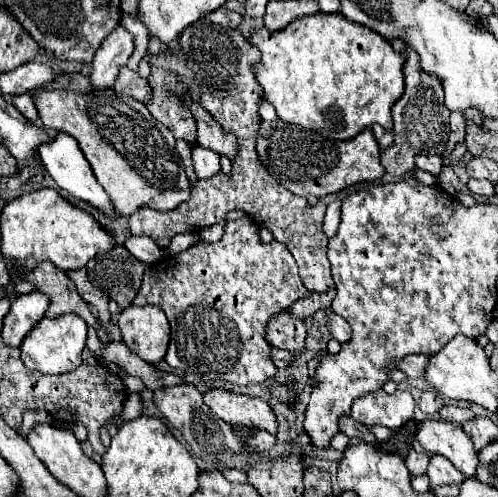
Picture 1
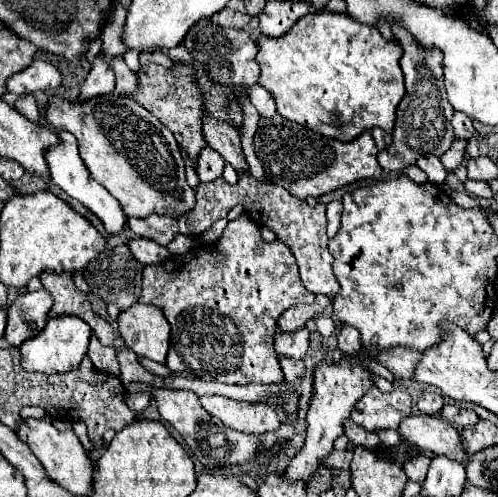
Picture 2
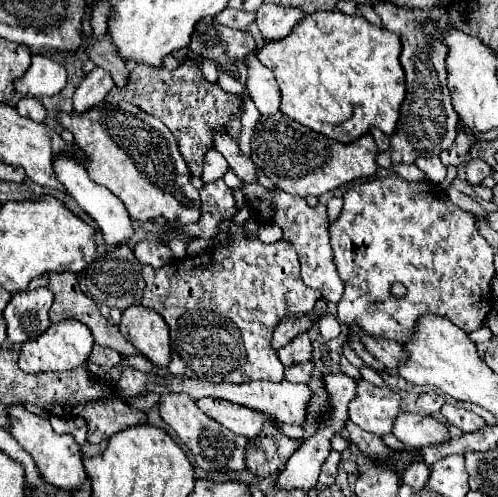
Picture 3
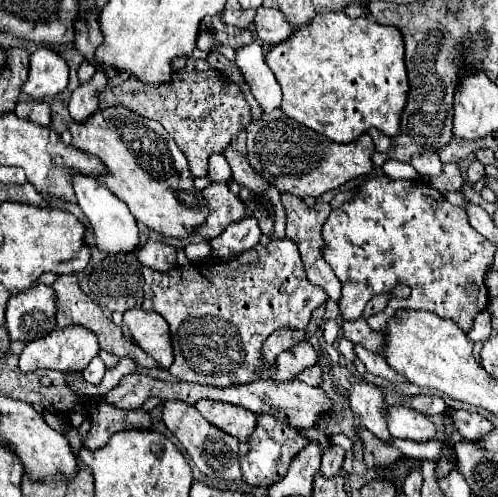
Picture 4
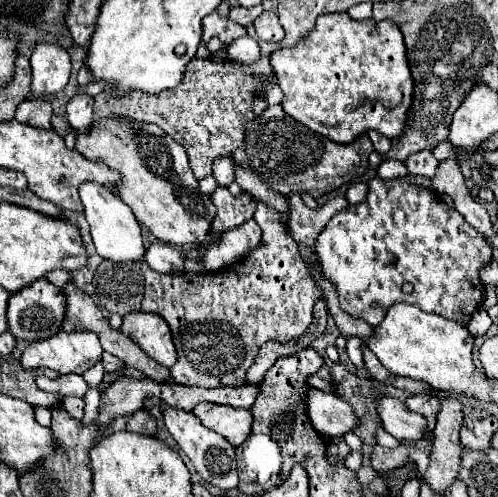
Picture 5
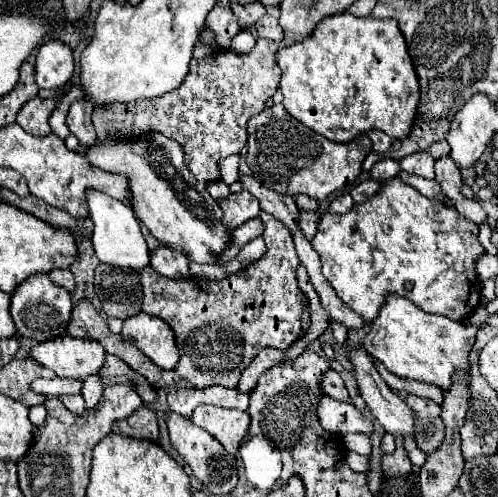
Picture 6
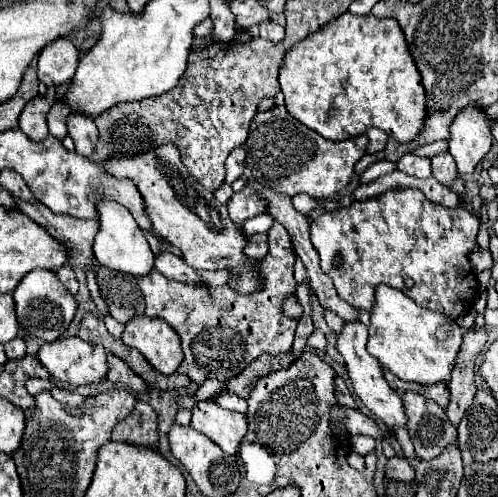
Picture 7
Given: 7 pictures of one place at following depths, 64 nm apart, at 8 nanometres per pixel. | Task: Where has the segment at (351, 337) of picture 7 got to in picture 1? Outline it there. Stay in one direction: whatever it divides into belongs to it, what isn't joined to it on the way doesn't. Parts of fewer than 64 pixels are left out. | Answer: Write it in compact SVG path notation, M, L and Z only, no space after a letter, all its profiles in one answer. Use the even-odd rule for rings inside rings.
M426 420L418 426L416 438L426 452L446 456L466 478L474 478L478 452L472 446L472 438L462 432L462 426L444 420Z

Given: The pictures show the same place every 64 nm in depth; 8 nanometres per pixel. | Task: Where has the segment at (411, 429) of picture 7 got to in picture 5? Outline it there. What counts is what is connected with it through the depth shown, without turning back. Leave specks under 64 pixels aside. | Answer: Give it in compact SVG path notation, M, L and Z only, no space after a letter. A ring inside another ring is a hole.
M432 394L410 396L410 398L406 400L406 404L408 404L408 408L420 412L424 418L430 418L430 420L434 420L436 414L440 412L440 400L438 400L436 396L432 396Z

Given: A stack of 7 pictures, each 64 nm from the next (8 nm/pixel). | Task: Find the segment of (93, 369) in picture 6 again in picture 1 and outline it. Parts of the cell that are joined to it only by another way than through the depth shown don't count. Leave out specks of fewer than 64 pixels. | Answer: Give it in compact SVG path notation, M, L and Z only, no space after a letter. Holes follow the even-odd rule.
M64 314L58 318L42 318L20 344L20 352L26 368L38 370L42 374L64 374L80 366L84 346L86 346L86 322L76 314Z

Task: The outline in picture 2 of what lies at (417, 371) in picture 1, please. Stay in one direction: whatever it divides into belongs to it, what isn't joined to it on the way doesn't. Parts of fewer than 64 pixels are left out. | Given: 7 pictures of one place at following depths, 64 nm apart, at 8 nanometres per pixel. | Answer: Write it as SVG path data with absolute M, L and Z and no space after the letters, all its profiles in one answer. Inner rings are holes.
M390 348L386 352L382 352L378 356L378 360L390 370L394 372L398 378L412 378L412 372L416 370L418 362L422 360L422 352L414 352L410 348Z

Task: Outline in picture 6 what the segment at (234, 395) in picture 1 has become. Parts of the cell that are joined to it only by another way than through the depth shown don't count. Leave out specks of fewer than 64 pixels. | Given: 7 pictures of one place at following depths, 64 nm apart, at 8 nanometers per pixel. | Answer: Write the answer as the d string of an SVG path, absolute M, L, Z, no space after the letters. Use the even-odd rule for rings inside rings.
M200 404L194 408L192 422L220 440L228 452L236 452L242 438L248 434L250 416L242 410L220 408L214 404Z

